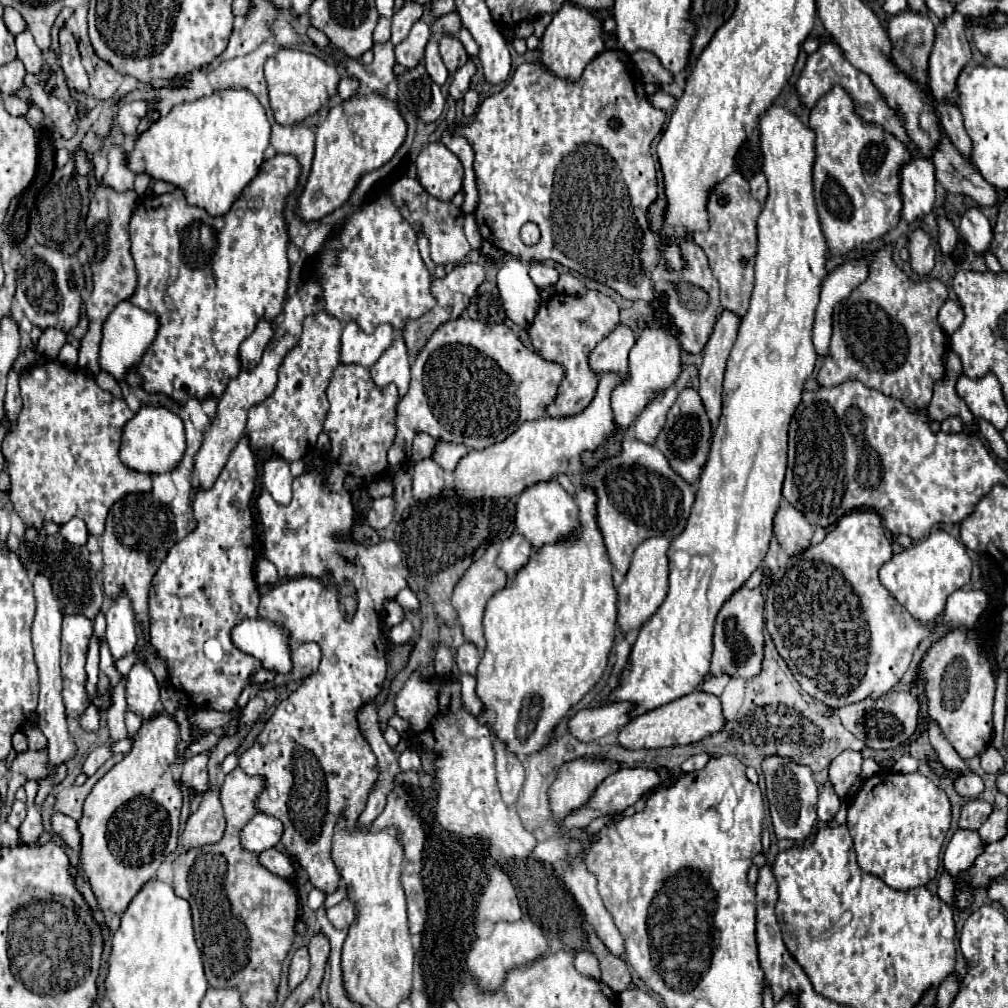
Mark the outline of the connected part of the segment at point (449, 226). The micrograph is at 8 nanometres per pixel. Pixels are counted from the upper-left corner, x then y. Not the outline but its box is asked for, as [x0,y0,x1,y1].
[387,176,471,266]

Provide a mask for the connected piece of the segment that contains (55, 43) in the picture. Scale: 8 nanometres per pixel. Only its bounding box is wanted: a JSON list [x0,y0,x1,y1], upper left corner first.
[51,8,72,53]

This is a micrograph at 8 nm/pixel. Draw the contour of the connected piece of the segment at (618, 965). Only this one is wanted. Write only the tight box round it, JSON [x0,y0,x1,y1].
[589,932,631,992]

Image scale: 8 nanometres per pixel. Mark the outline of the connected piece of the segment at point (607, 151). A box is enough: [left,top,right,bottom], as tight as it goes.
[449,48,719,354]

